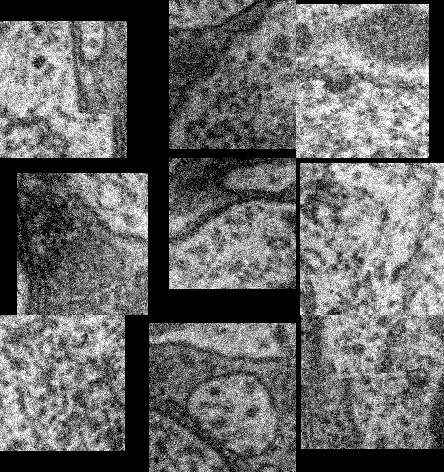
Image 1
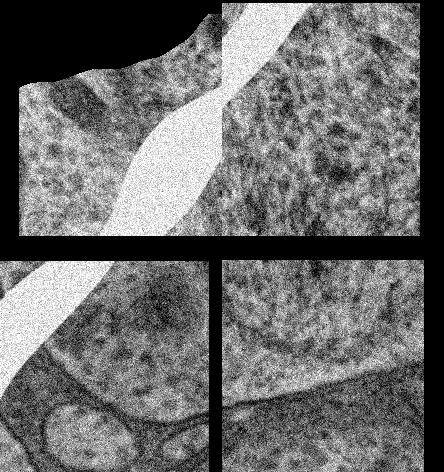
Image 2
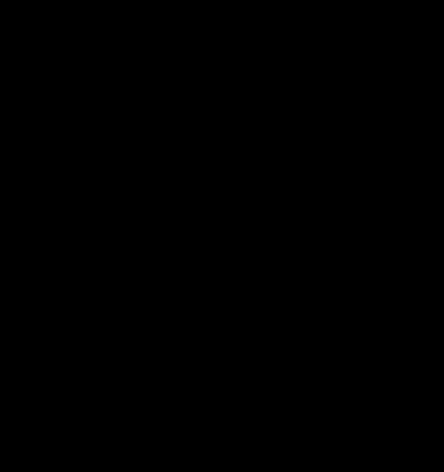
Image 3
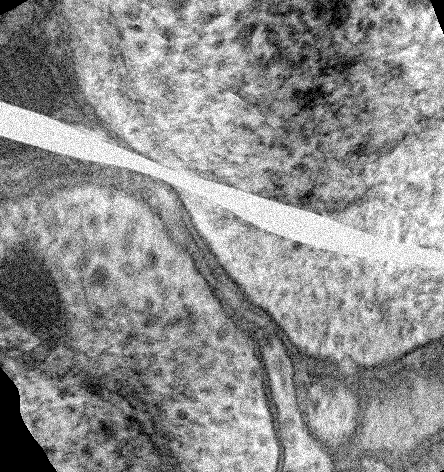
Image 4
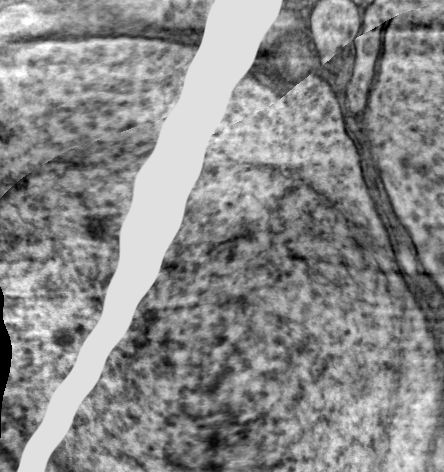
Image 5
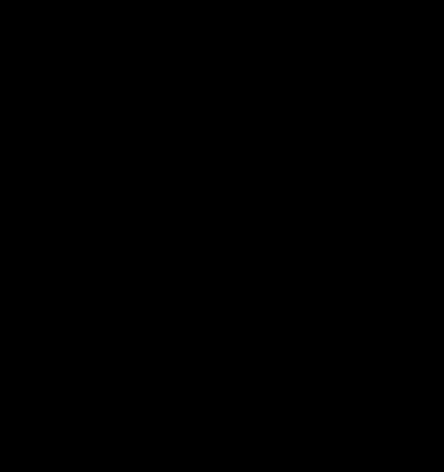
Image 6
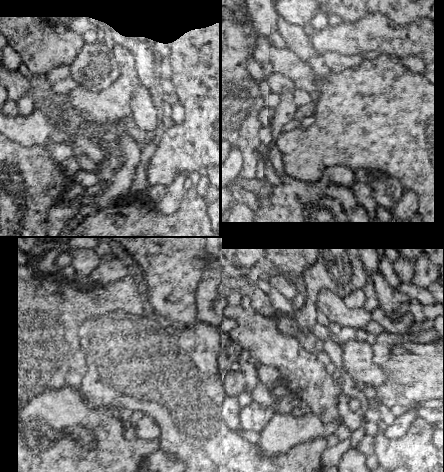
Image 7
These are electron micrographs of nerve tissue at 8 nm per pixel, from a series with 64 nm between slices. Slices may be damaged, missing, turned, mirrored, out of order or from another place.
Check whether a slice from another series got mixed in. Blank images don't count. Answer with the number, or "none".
7

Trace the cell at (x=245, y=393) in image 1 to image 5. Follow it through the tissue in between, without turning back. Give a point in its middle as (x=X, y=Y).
(x=295, y=60)

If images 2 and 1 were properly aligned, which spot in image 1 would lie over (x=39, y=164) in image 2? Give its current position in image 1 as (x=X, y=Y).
(x=187, y=250)

